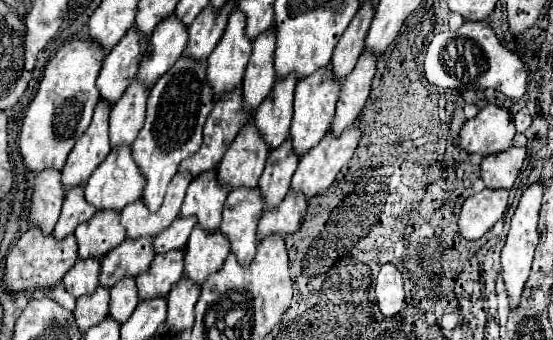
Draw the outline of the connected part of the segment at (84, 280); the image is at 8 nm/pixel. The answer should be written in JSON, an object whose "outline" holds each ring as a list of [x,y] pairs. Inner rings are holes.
{"outline":[[[94,258],[76,260],[72,270],[64,276],[62,286],[74,298],[88,296],[98,288],[98,274],[100,274],[100,262],[96,262]]]}

